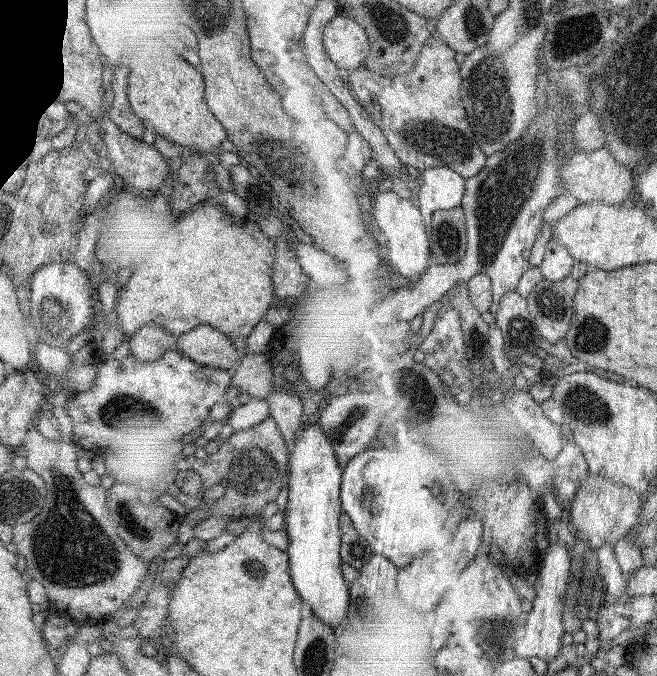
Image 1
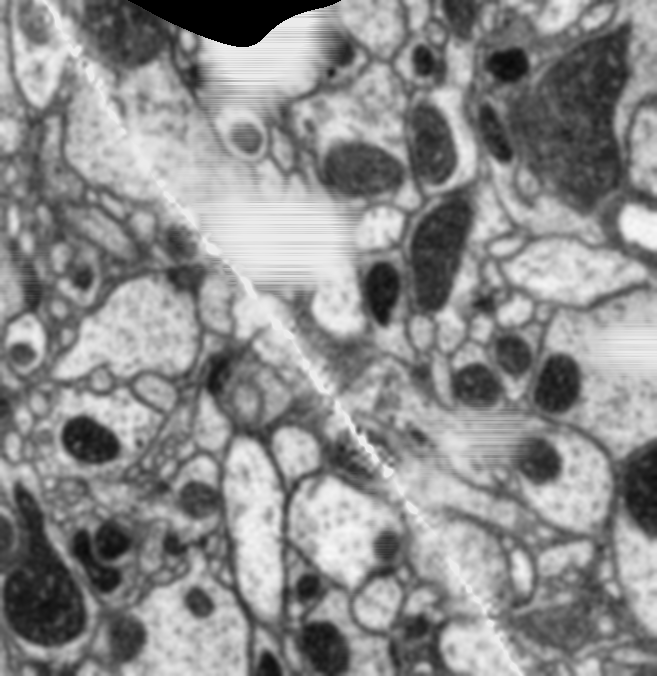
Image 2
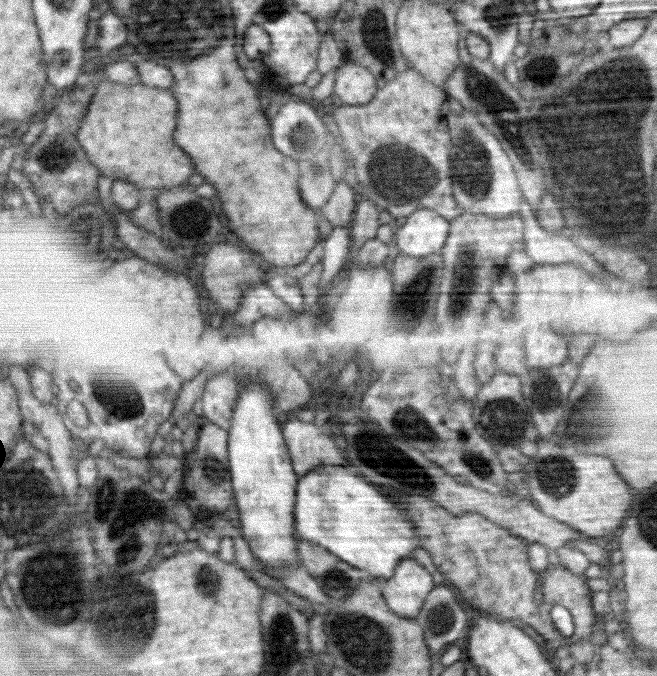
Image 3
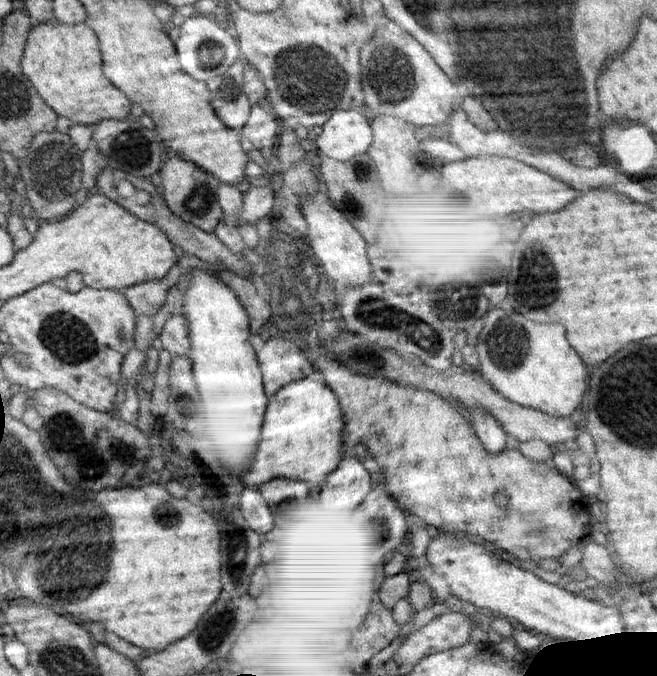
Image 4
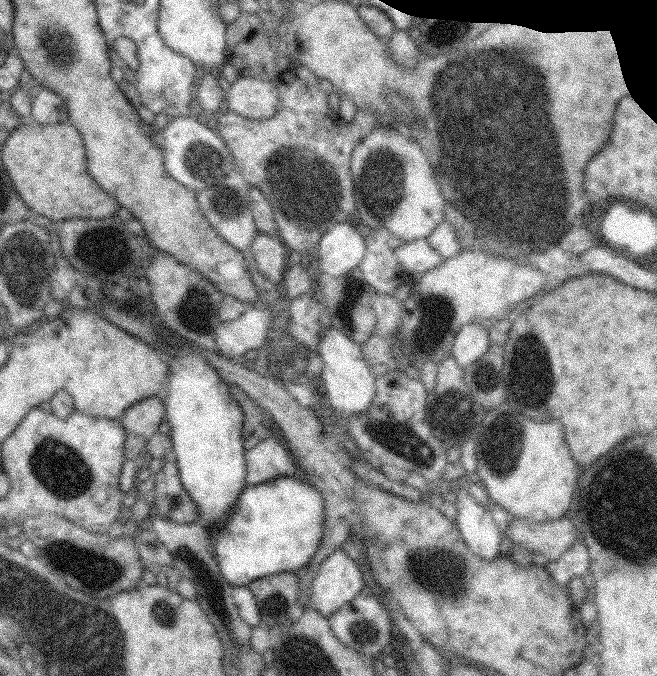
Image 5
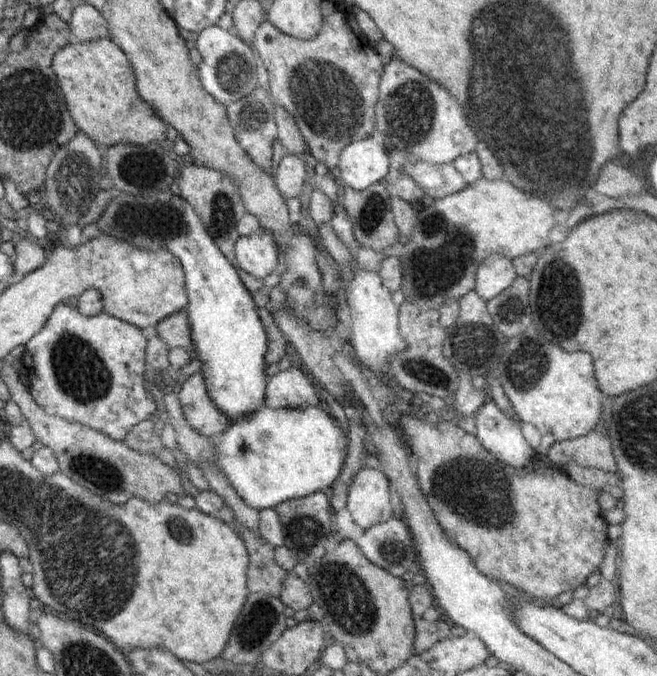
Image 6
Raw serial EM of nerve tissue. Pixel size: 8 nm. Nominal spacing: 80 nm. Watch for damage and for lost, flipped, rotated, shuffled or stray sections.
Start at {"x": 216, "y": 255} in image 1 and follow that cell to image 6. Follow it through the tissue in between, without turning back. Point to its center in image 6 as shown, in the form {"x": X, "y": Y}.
{"x": 143, "y": 287}

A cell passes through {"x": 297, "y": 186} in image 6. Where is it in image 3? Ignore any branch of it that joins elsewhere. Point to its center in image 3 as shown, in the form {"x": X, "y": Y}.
{"x": 340, "y": 210}

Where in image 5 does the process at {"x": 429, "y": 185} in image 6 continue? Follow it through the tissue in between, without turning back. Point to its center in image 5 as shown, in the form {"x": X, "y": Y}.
{"x": 417, "y": 259}

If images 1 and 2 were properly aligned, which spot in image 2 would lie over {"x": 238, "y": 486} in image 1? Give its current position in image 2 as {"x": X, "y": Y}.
{"x": 183, "y": 520}

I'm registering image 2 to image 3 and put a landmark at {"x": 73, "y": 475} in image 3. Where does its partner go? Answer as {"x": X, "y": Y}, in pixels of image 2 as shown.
{"x": 41, "y": 520}

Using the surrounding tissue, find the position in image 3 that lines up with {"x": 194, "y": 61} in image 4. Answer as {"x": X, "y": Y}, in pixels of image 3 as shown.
{"x": 284, "y": 139}

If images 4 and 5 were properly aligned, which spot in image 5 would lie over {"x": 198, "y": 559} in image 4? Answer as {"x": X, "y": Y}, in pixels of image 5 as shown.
{"x": 202, "y": 654}

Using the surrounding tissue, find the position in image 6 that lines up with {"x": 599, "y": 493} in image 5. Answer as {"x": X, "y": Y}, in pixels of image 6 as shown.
{"x": 630, "y": 418}

